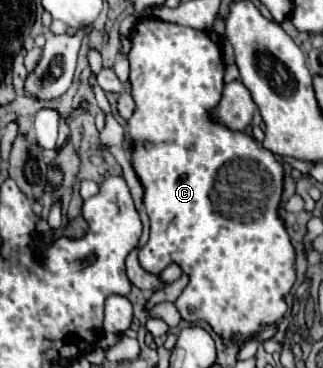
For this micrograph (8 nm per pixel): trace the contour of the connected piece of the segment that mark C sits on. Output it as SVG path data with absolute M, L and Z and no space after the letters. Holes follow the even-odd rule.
M145 16L143 20L139 18L131 30L129 36L133 48L129 50L129 80L133 84L133 98L135 98L135 114L129 118L129 126L127 126L127 136L133 142L133 154L131 154L131 162L133 168L145 188L145 196L143 196L143 204L145 204L145 212L151 218L151 234L147 244L139 250L139 264L145 272L149 274L161 274L163 268L169 262L177 262L181 266L181 270L185 274L189 274L188 285L175 301L177 310L181 312L181 318L185 318L187 322L209 322L211 328L225 340L225 344L231 344L233 340L243 342L251 336L257 334L257 330L263 324L275 324L287 310L289 306L285 304L283 296L291 292L293 282L295 282L295 268L293 268L293 258L295 258L295 250L289 242L289 236L283 228L283 220L279 218L279 202L281 202L281 186L283 186L283 164L277 160L277 156L265 148L261 148L255 138L243 134L243 132L231 132L215 122L211 122L209 118L209 110L217 106L217 102L221 100L221 90L223 90L223 74L225 74L225 66L223 66L223 58L221 58L221 50L217 44L211 42L207 32L189 28L189 26L179 26L179 24L171 24L171 22L163 22L159 18L153 16ZM219 210L237 210L237 218L229 218Z

